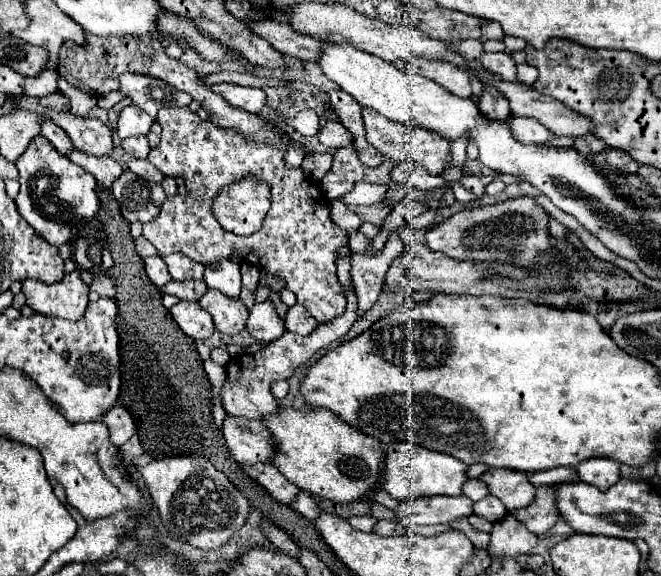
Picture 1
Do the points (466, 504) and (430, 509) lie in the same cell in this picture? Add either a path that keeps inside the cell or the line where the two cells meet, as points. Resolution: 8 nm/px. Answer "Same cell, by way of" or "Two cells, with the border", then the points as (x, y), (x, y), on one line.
Same cell, by way of (448, 509)

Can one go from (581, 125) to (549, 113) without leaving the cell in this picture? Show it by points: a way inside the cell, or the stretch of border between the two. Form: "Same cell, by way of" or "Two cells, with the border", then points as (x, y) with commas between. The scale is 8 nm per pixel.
Same cell, by way of (550, 115)

